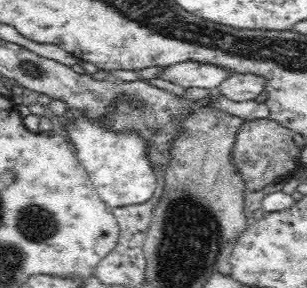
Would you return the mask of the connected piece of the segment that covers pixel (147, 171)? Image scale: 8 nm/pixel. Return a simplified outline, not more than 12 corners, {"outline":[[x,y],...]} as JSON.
{"outline":[[84,116],[66,123],[77,162],[103,203],[157,189],[144,141]]}

